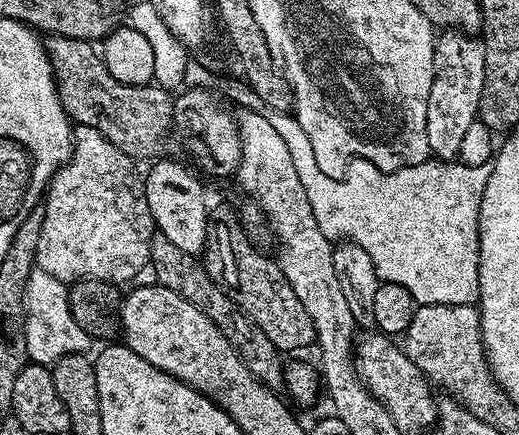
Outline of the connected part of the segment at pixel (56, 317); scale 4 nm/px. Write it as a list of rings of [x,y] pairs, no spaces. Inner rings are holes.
[[[35,269],[27,279],[27,291],[23,295],[23,340],[27,346],[30,362],[54,365],[65,355],[82,355],[93,343],[90,335],[85,333],[71,312],[69,287],[64,280],[49,273]]]

